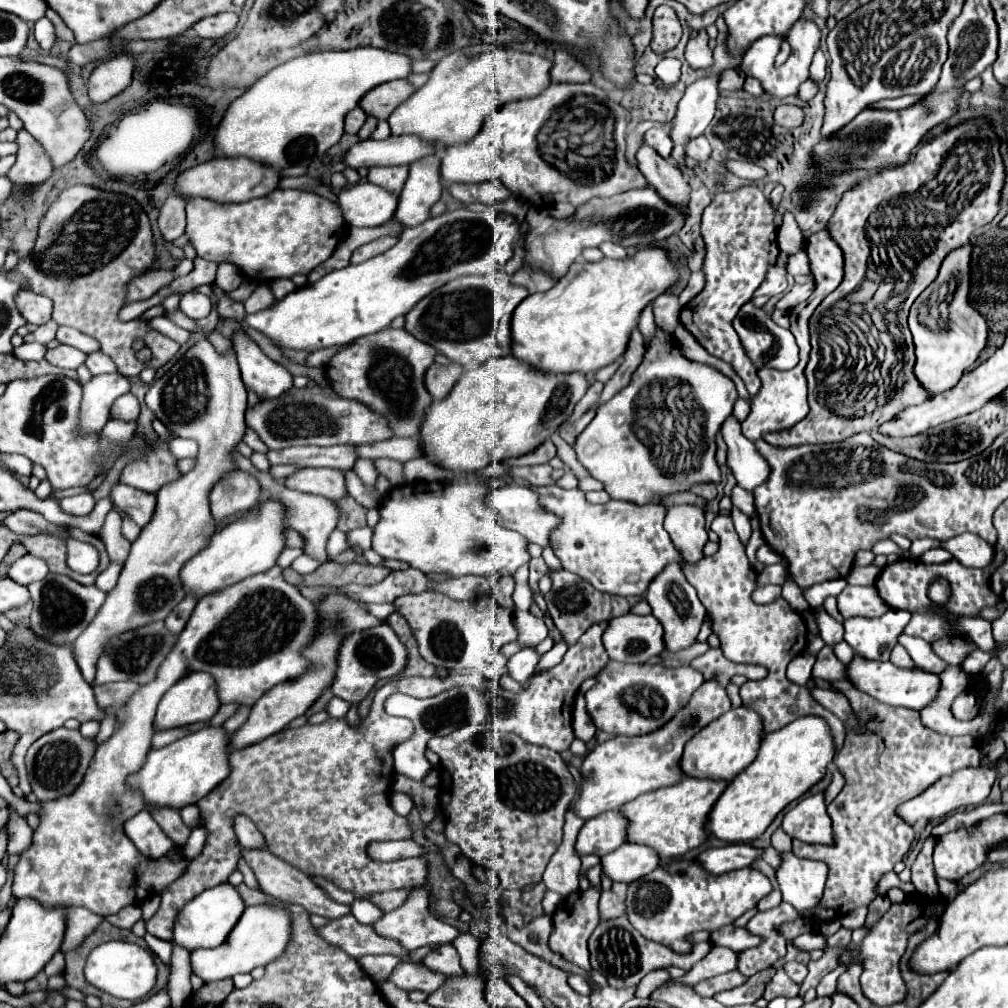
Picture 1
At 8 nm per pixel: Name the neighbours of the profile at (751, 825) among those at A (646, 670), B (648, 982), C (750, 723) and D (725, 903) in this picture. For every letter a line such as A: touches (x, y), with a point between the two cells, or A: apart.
A: apart
B: apart
C: touches (753, 760)
D: apart

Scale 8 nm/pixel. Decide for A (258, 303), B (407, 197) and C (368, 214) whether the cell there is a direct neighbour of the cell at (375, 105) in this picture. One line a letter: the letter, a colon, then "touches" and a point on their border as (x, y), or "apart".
A: apart
B: apart
C: apart

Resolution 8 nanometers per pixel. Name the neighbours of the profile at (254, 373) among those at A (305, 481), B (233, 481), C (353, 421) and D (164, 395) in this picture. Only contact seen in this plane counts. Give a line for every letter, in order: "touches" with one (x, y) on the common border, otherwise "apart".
A: apart
B: apart
C: touches (277, 396)
D: touches (239, 369)

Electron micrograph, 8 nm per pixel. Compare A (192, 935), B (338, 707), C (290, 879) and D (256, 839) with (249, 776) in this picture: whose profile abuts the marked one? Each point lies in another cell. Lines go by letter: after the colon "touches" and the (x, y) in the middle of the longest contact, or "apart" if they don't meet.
A: touches (189, 901)
B: touches (337, 718)
C: touches (287, 862)
D: touches (253, 823)

